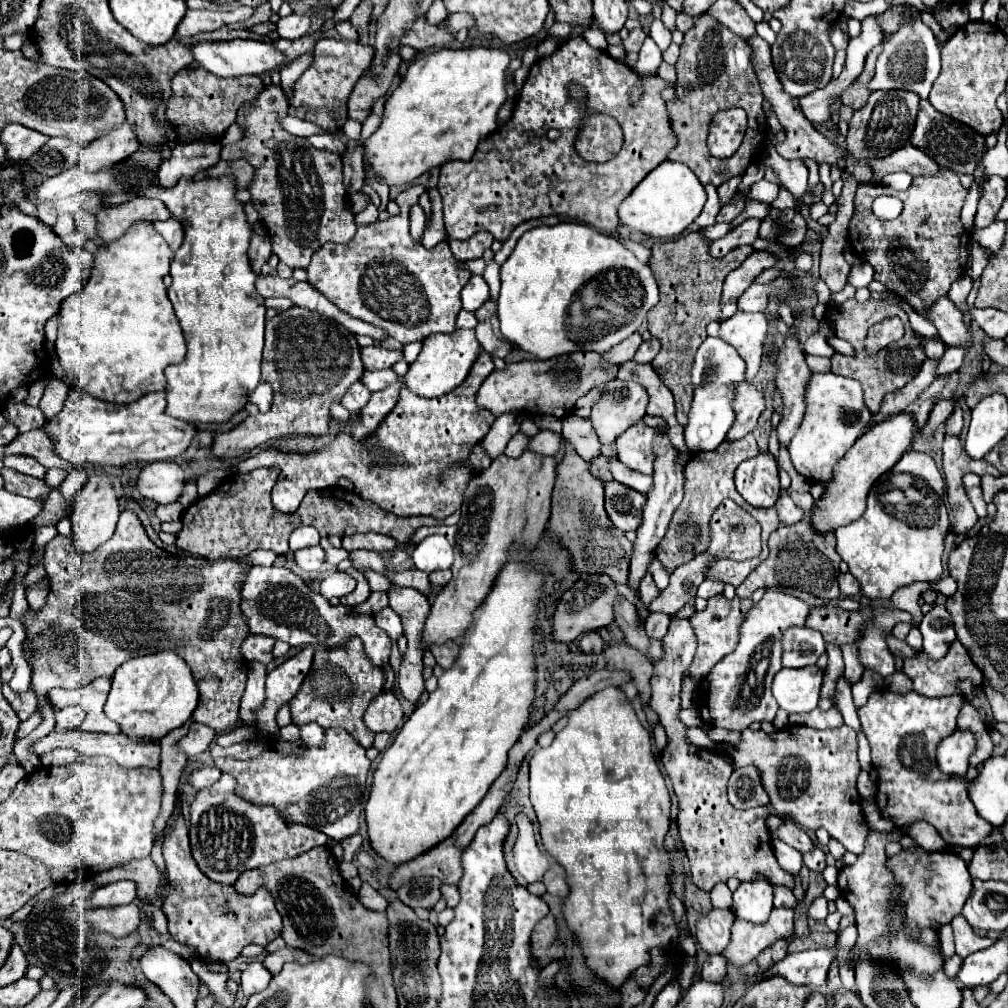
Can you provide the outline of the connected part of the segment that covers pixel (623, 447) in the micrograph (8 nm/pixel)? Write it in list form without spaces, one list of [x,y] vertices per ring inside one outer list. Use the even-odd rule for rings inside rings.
[[[642,420],[636,422],[628,432],[620,434],[616,440],[618,446],[618,460],[642,474],[652,474],[654,472],[654,438],[656,430],[646,426]]]

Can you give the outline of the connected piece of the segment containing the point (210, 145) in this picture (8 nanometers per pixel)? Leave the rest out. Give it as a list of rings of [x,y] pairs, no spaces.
[[[188,142],[178,144],[158,170],[162,186],[174,186],[180,178],[192,178],[200,170],[214,166],[220,160],[222,146],[218,142]]]

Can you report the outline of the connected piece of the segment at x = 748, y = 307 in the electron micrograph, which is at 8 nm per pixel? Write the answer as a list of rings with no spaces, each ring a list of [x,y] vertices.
[[[754,282],[740,298],[738,298],[738,308],[744,312],[760,312],[766,310],[770,300],[770,284],[758,284]]]

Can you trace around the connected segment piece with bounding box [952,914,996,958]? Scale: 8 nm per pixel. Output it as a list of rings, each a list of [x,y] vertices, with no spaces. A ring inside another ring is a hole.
[[[962,914],[954,916],[954,920],[952,920],[952,931],[954,935],[955,952],[961,958],[966,958],[966,956],[974,952],[988,948],[996,942],[996,940],[988,937],[980,937],[974,934],[973,929],[970,928],[970,924],[968,924],[968,920],[966,920]]]

